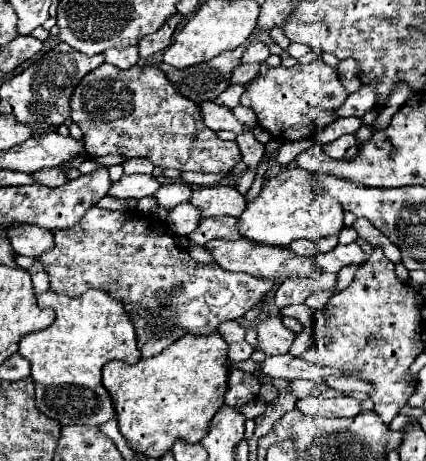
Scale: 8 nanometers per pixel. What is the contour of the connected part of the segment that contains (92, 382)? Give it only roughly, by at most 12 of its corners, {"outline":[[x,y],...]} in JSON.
{"outline":[[45,291],[47,329],[19,341],[35,407],[61,425],[115,417],[101,385],[137,363],[123,303]]}

